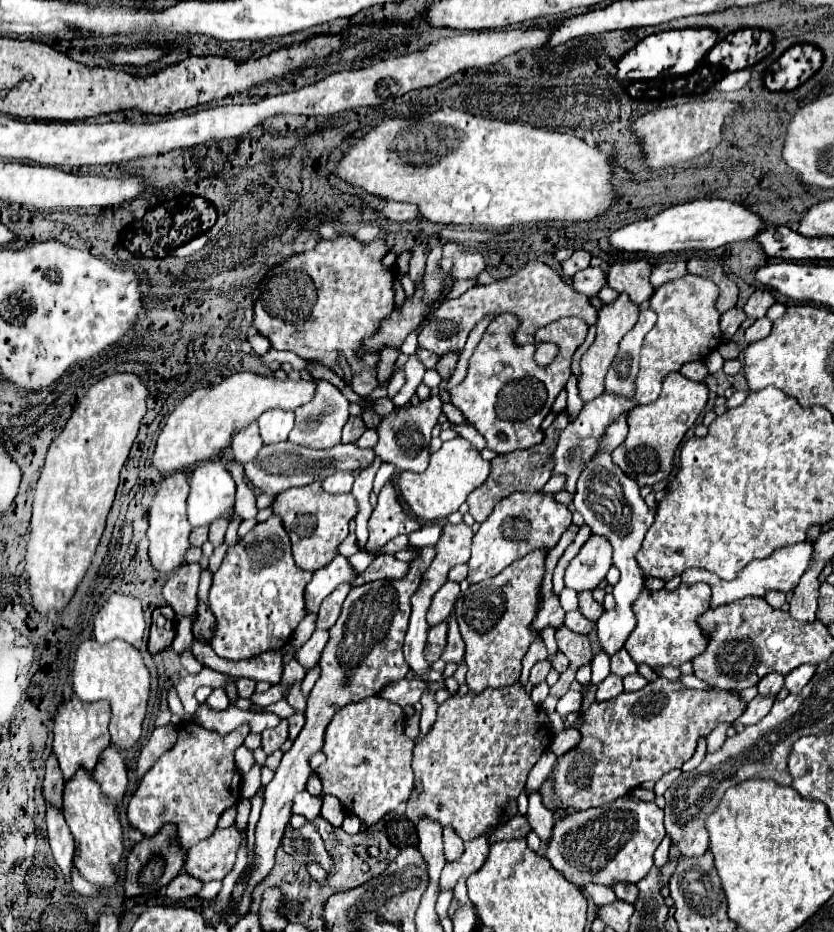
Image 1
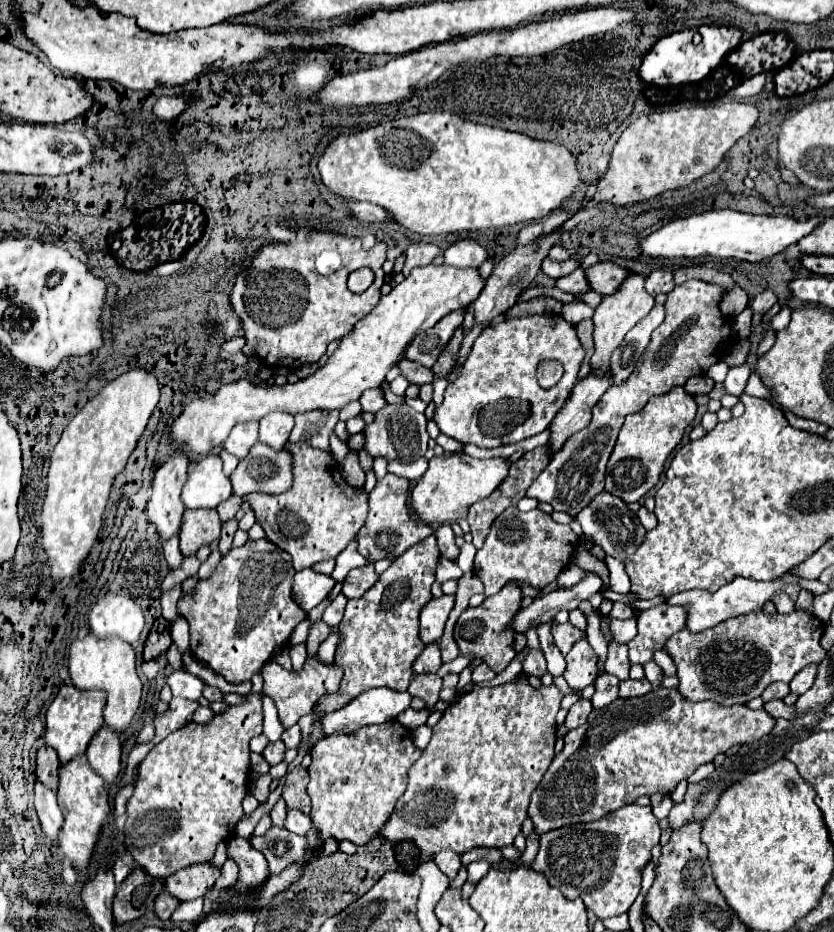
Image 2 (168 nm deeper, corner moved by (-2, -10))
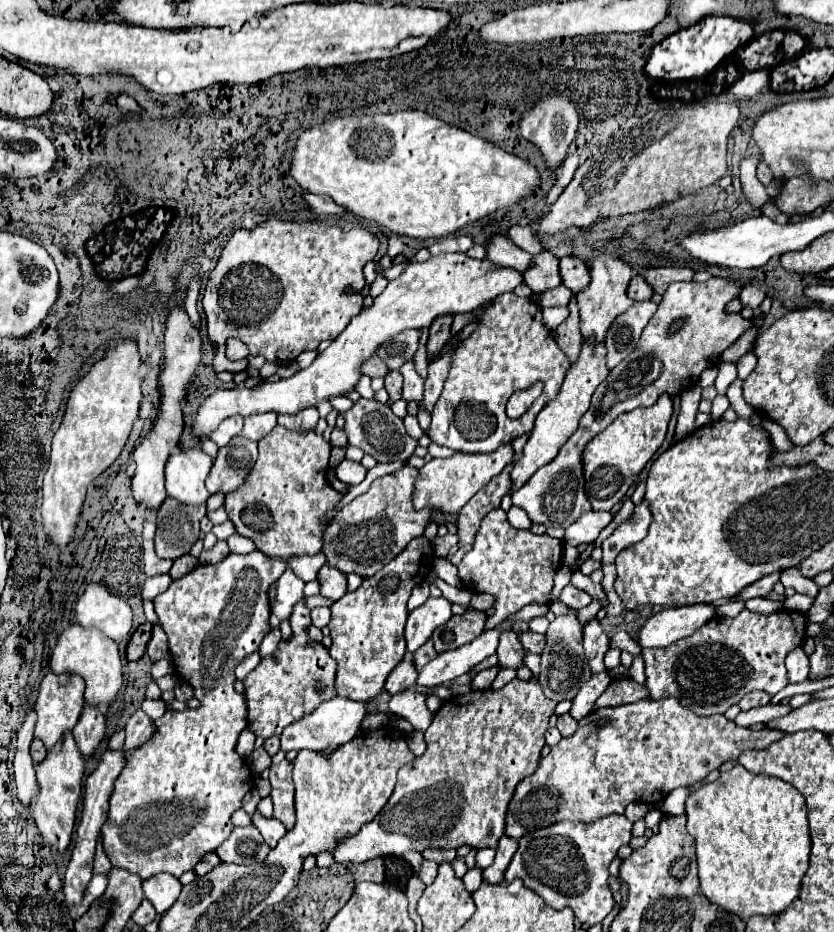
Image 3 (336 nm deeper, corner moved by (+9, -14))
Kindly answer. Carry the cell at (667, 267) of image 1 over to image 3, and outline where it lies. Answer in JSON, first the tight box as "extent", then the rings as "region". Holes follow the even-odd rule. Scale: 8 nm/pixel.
{"extent":[629,275,653,301],"region":[[[635,275],[629,283],[629,295],[633,301],[647,301],[653,295],[653,287],[641,275]]]}

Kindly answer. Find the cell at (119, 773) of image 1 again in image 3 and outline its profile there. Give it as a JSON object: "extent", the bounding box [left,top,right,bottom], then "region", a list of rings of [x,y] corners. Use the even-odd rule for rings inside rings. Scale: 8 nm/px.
{"extent":[73,705,105,759],"region":[[[85,705],[85,711],[81,713],[77,727],[73,729],[73,737],[75,737],[77,747],[83,753],[83,757],[85,759],[93,757],[93,753],[97,751],[99,743],[105,737],[105,717],[103,717],[103,713],[97,707]]]}

